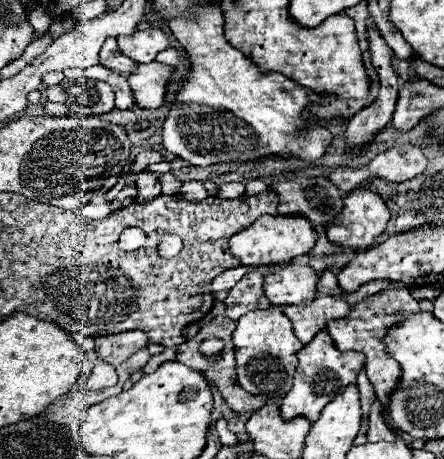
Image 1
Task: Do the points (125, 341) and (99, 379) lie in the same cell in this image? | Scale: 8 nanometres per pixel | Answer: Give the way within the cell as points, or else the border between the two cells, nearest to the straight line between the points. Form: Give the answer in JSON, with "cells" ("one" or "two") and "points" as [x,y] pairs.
{"cells":"two","points":[[98,360],[107,362],[108,364],[114,366],[115,369],[117,369]]}

